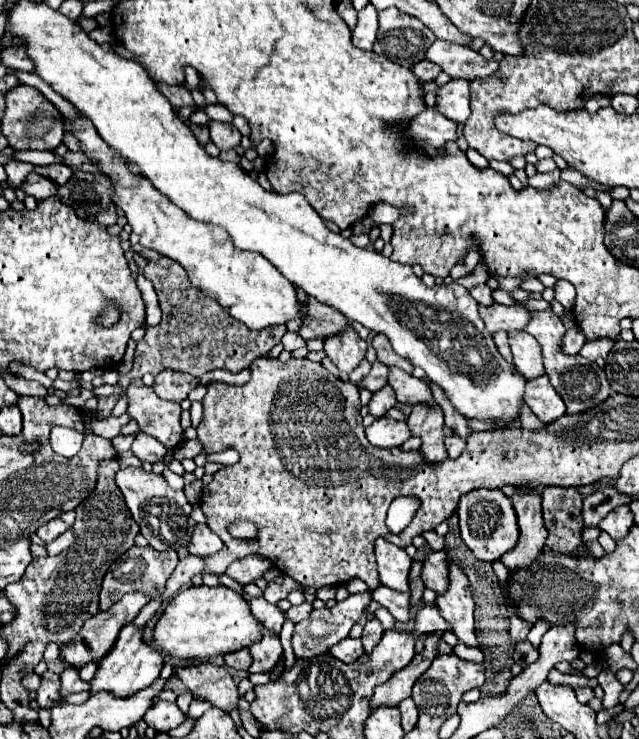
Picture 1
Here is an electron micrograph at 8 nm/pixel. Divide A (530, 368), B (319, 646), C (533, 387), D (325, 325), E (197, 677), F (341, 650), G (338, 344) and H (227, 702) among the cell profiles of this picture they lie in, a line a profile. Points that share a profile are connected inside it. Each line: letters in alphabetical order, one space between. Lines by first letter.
A
B
C
D
E H
F
G

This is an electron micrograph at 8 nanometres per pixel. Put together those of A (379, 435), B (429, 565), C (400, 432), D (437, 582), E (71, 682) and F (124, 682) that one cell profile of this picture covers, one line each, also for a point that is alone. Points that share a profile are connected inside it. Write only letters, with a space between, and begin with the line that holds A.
A C
B D
E
F

